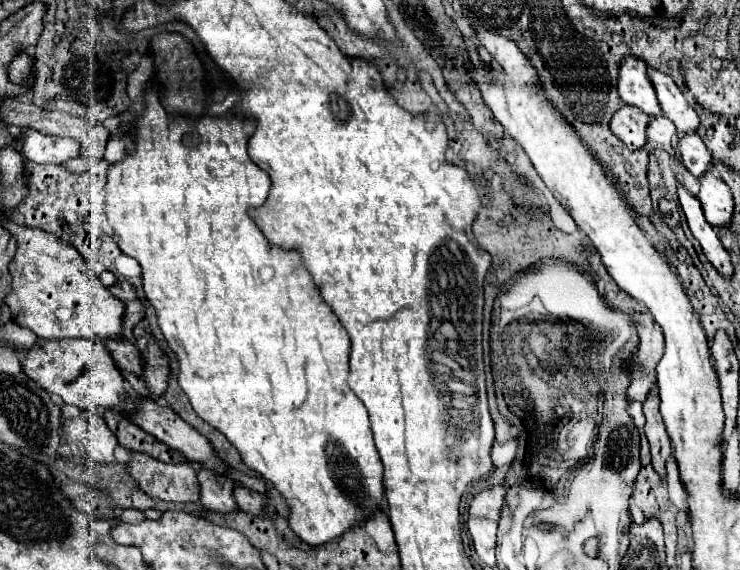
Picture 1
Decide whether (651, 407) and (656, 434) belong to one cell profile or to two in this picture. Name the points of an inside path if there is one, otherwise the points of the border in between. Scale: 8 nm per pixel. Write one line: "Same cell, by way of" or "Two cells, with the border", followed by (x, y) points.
Same cell, by way of (651, 421)

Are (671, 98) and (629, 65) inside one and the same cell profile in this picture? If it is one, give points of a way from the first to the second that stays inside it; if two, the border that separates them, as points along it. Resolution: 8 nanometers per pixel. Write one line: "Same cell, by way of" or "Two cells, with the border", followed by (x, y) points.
Two cells, with the border (648, 65), (647, 76), (649, 77), (650, 83), (653, 85), (662, 113)

